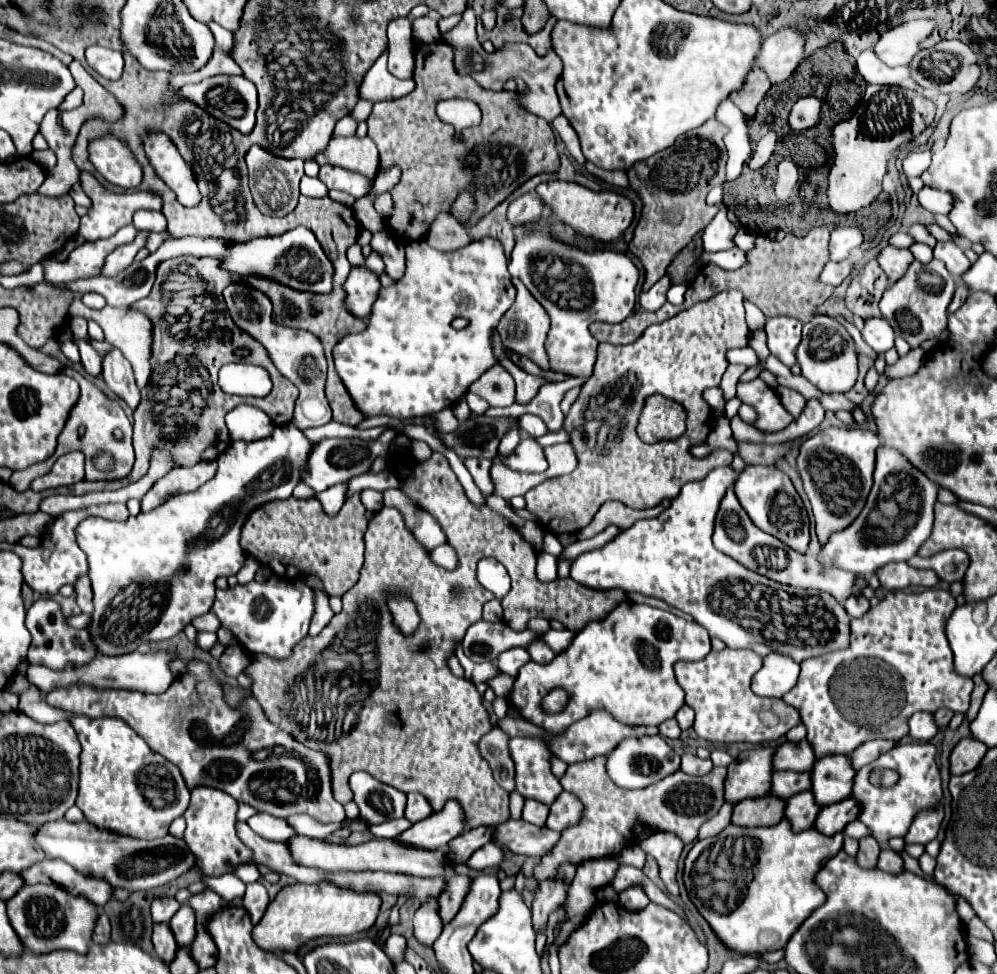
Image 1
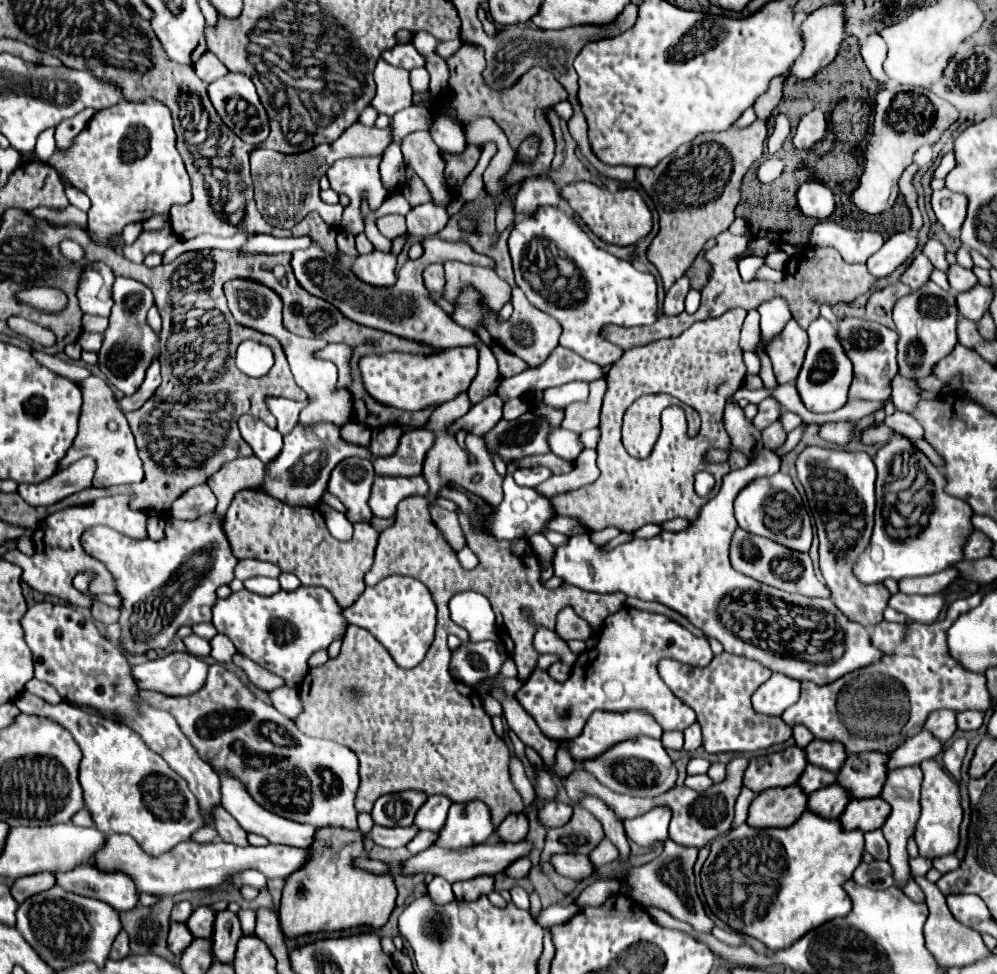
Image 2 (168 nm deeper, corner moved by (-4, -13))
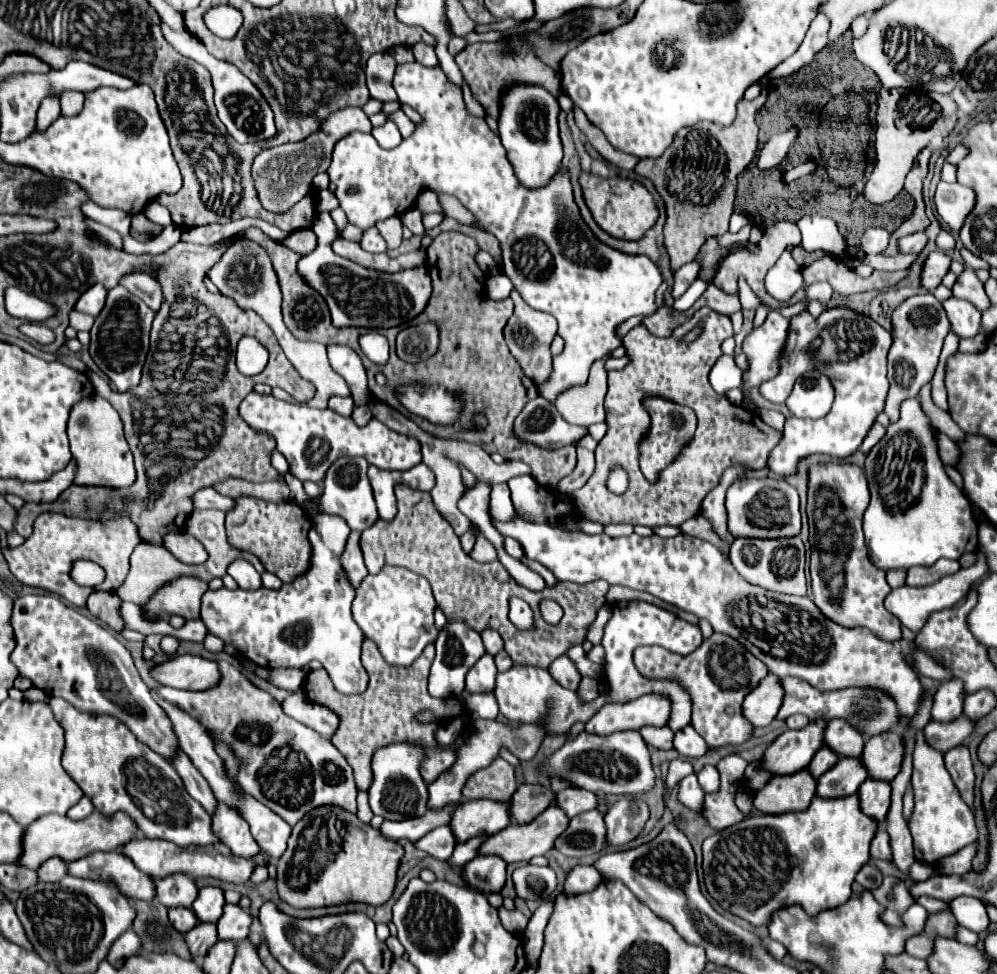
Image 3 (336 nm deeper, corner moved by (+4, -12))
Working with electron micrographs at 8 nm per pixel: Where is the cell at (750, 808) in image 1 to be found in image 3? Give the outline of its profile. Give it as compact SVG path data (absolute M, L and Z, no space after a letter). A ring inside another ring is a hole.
M804 768L796 774L774 776L760 792L756 792L754 808L762 814L800 812L808 808L814 796L816 778L812 778L808 768Z

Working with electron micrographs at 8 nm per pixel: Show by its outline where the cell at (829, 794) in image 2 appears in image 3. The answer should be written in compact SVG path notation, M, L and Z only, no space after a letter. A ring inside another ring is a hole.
M840 758L840 762L830 768L824 776L818 778L818 796L824 798L842 798L856 794L860 784L868 778L868 770L864 770L864 764L860 764L858 758Z

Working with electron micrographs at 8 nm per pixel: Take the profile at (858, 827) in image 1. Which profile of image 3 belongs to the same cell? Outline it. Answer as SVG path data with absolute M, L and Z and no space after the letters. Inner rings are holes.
M878 830L874 840L872 840L872 848L870 854L874 860L892 860L892 848L890 848L890 836L886 830Z

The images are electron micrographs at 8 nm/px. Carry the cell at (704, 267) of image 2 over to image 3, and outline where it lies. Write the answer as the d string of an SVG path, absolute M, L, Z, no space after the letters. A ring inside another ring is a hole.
M708 238L706 244L700 248L696 260L702 264L702 270L700 270L700 278L706 280L706 282L712 282L714 280L714 274L716 274L716 268L720 266L720 260L726 256L726 250L718 246L716 238Z

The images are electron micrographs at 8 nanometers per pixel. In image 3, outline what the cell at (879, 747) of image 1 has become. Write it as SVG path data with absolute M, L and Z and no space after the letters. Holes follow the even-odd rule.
M966 714L958 716L956 720L950 720L950 722L936 722L936 720L930 720L924 728L924 734L926 734L926 740L936 748L936 750L942 750L942 752L948 752L960 744L964 744L976 730L976 722L978 720L972 720L968 718Z

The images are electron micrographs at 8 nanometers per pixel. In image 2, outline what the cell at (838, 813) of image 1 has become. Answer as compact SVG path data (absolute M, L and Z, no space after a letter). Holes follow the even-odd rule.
M880 797L862 799L862 801L852 799L838 821L840 825L844 825L844 829L860 829L866 833L866 831L880 829L888 813L890 813L890 807Z

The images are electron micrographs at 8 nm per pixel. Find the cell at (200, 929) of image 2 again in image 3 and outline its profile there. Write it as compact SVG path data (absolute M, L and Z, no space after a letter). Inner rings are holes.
M208 886L208 888L200 890L196 902L192 904L192 910L196 912L200 922L216 922L222 916L224 904L226 904L224 892L220 888Z

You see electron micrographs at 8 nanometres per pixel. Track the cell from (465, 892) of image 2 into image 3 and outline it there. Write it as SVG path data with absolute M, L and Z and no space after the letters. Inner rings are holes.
M476 856L466 864L464 878L482 892L500 892L506 882L506 864L500 856Z

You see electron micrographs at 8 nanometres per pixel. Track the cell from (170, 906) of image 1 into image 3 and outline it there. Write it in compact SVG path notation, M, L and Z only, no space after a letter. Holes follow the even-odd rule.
M180 872L166 876L164 880L156 880L156 900L168 908L190 906L198 896L196 882L192 876L184 876Z

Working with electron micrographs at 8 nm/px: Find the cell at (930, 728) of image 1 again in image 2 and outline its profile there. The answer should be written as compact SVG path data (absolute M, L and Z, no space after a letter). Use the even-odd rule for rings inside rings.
M936 711L932 715L928 715L926 723L924 723L924 729L928 729L938 741L948 741L954 731L956 731L956 713L954 711Z

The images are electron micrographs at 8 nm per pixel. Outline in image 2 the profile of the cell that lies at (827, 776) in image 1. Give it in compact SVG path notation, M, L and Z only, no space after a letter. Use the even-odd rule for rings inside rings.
M882 753L848 755L844 769L840 769L840 773L836 775L836 783L844 785L852 799L878 797L886 779L886 759L888 755Z

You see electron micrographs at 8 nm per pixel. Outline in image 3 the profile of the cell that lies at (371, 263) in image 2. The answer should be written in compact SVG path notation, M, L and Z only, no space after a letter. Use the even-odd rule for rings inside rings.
M376 226L364 230L362 240L360 240L360 246L362 246L364 250L368 250L368 252L386 252L386 242L384 242L384 238L380 236L380 232L378 232Z

